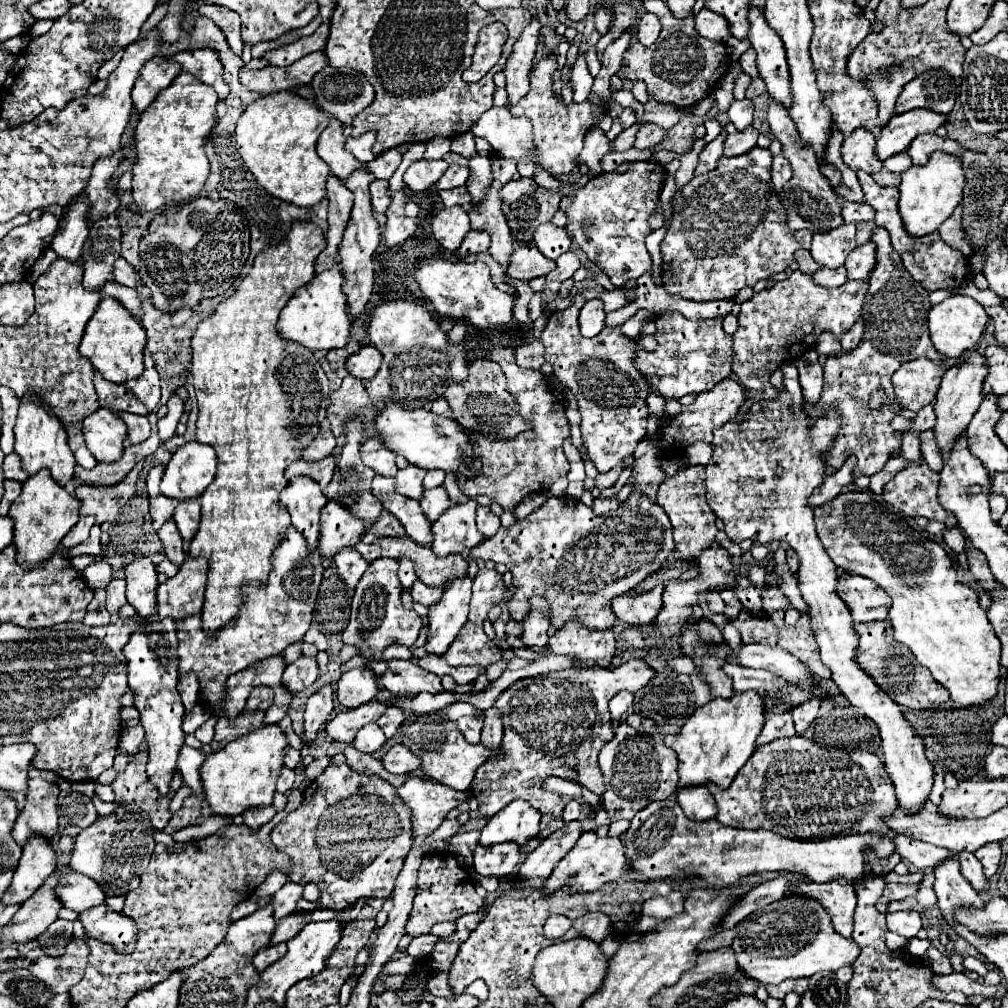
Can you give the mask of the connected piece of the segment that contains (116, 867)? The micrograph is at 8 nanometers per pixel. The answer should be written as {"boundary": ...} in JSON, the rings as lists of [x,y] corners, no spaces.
{"boundary":[[[117,805],[117,811],[111,817],[99,817],[77,835],[69,867],[75,873],[91,877],[109,897],[127,895],[137,889],[139,877],[149,865],[155,847],[153,833],[155,829],[151,827],[149,815],[145,815],[139,805]]]}

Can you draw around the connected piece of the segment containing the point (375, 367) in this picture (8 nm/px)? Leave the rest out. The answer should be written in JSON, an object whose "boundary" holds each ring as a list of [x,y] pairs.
{"boundary":[[[367,345],[367,347],[361,347],[359,353],[355,353],[347,359],[345,369],[353,377],[365,381],[365,379],[375,377],[375,373],[379,371],[379,365],[381,365],[381,353],[373,345]]]}

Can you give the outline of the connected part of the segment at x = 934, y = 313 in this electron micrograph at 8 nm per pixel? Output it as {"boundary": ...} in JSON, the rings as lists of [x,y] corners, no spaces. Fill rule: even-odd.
{"boundary":[[[949,295],[943,303],[933,305],[929,311],[931,341],[939,349],[941,355],[961,357],[963,351],[969,351],[977,345],[977,341],[981,339],[981,335],[985,331],[987,321],[989,321],[989,317],[987,317],[983,305],[979,305],[975,299],[965,297],[965,295]]]}

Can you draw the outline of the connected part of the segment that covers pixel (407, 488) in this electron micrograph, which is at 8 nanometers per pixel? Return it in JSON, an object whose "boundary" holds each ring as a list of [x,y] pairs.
{"boundary":[[[407,465],[405,469],[401,469],[397,475],[395,475],[395,487],[397,487],[397,493],[405,495],[405,497],[411,497],[411,499],[421,499],[423,497],[423,477],[425,477],[425,469],[419,469],[415,465]]]}

